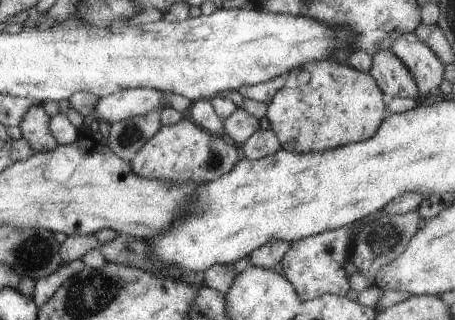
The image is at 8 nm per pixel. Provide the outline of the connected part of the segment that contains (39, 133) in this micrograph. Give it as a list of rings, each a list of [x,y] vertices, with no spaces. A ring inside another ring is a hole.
[[[39,103],[29,107],[22,115],[20,125],[17,125],[21,131],[21,137],[29,143],[33,152],[44,152],[57,146],[48,129],[48,118],[48,114]]]

